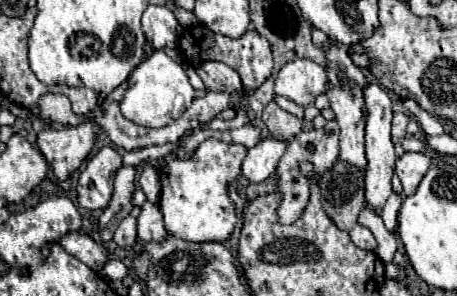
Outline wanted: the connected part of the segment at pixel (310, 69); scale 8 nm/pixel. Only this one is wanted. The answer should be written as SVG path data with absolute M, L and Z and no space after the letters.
M292 60L276 74L276 94L300 104L310 106L318 94L326 92L324 68L312 60Z

